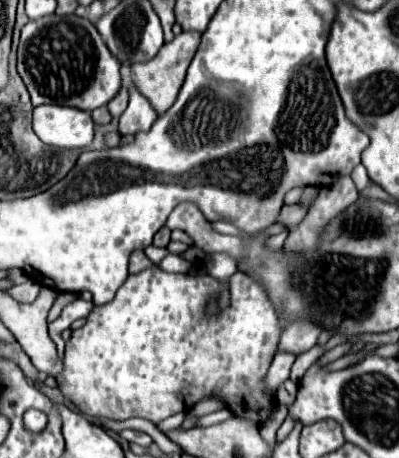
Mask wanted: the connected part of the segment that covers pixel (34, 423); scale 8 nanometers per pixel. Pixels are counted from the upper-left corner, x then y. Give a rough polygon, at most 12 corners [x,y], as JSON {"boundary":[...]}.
{"boundary":[[39,410],[24,413],[24,426],[35,433],[42,431],[48,417]]}

